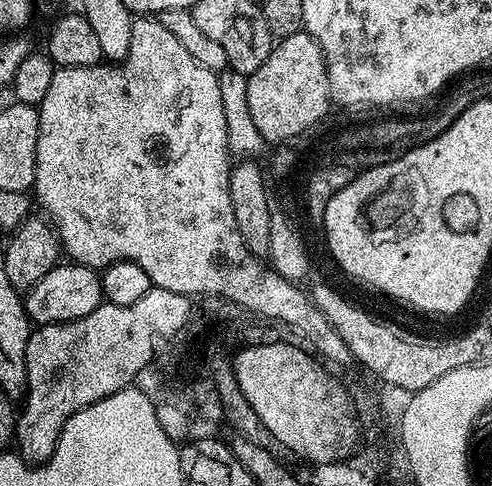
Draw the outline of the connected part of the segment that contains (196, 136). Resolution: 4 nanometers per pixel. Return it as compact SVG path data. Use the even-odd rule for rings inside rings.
M156 18L135 19L132 26L132 46L128 46L126 59L115 63L111 68L114 69L106 76L106 96L82 96L83 69L55 67L52 83L48 86L48 94L44 94L42 103L37 105L40 134L36 142L36 174L32 196L37 207L39 204L43 208L41 211L45 213L54 231L58 233L61 251L65 255L67 252L70 255L67 257L73 263L86 264L95 270L101 270L121 260L131 260L133 264L140 266L140 270L144 270L144 274L148 274L150 283L155 288L172 290L176 294L191 298L222 297L230 304L239 304L253 314L262 315L266 320L279 320L280 325L300 331L312 342L315 353L322 352L323 361L331 365L351 363L352 357L348 350L348 342L344 342L336 326L332 326L332 322L328 322L328 318L320 314L320 306L316 306L307 293L305 296L298 289L301 287L297 283L286 280L274 271L269 263L252 255L248 246L244 246L244 238L240 238L240 230L236 230L236 214L232 214L232 198L230 197L232 153L228 142L228 130L224 122L224 106L220 106L218 73L196 62L196 58L192 58L192 54L188 54L188 50L184 50L184 46L180 46L180 41L171 32L164 30L164 26Z

